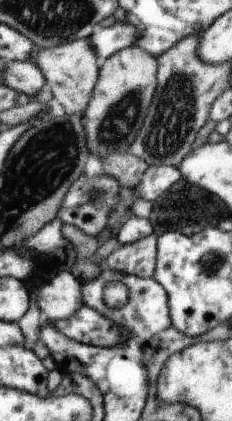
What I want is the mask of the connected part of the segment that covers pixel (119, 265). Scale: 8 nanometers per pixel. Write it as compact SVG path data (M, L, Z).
M146 234L141 241L114 248L104 260L108 270L150 279L155 268L156 234Z

